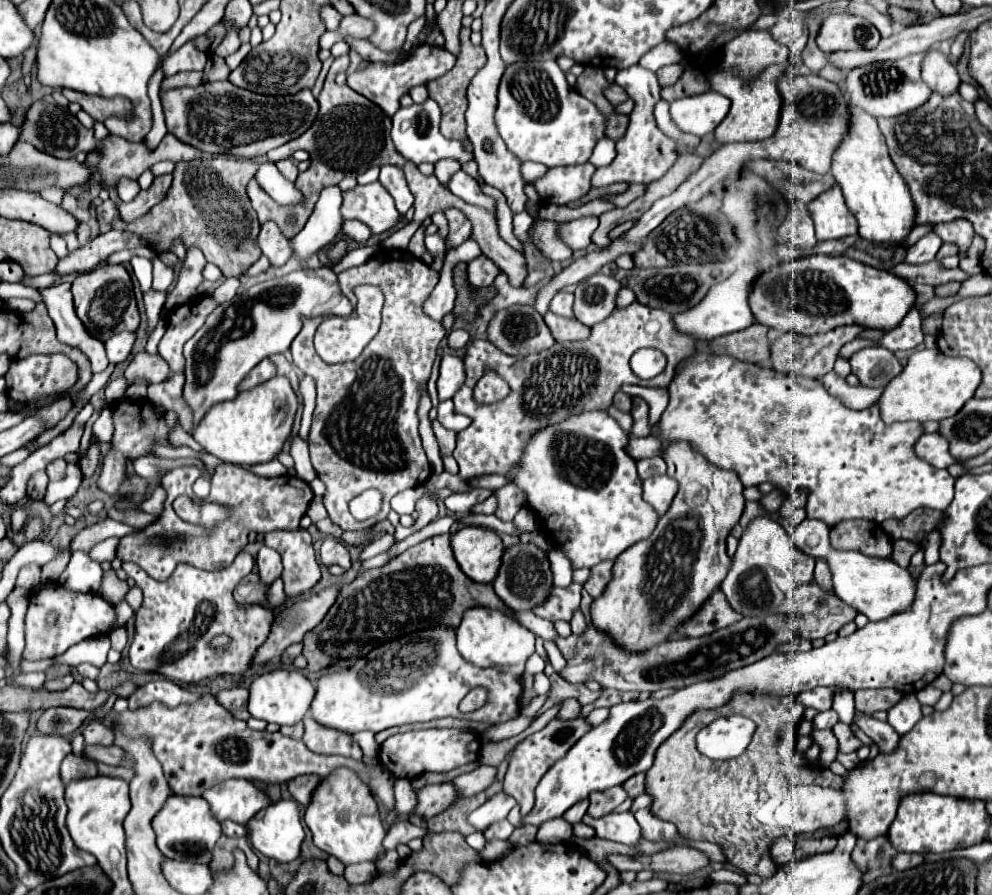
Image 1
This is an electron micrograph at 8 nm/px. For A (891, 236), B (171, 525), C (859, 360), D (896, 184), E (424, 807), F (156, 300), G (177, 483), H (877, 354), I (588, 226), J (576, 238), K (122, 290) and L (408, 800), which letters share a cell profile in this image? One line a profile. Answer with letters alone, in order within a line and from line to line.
A D
B G
C H
E
F
I J
K
L

